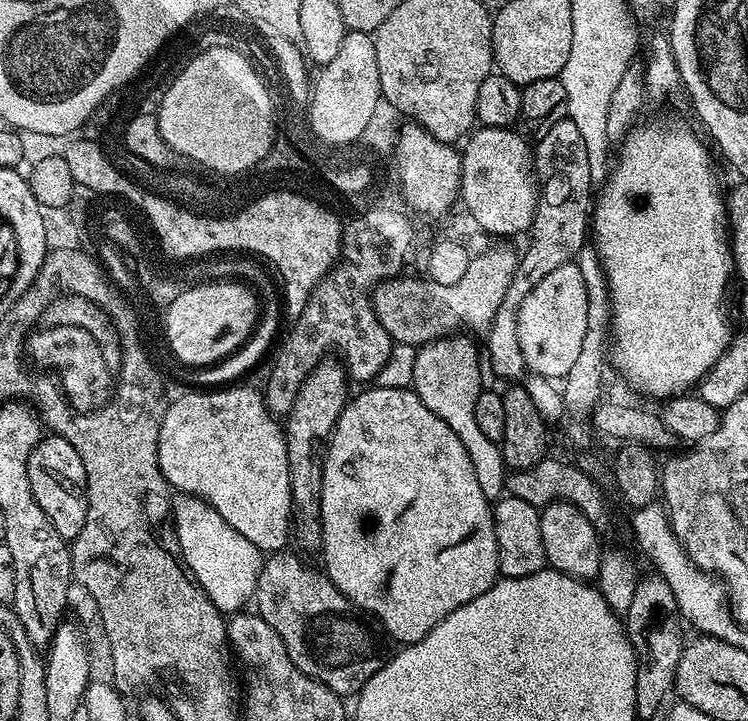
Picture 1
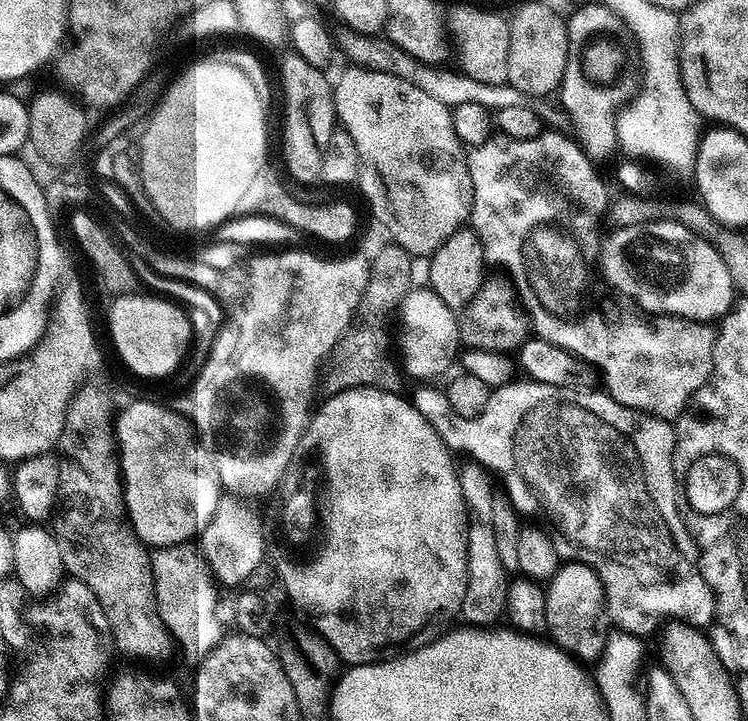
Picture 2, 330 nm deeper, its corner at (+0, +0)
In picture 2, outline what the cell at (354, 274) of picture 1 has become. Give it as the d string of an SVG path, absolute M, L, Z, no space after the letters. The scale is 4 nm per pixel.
M388 242L385 248L377 250L376 257L371 257L366 290L362 294L360 305L356 308L355 323L336 343L322 372L322 388L325 388L328 396L351 388L377 388L387 392L400 392L403 389L405 377L394 356L392 361L392 356L388 353L388 315L391 312L393 315L399 309L404 296L413 287L413 261L412 253L395 242Z

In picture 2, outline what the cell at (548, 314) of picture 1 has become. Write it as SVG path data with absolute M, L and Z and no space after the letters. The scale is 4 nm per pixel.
M652 221L626 226L610 236L598 248L600 268L609 286L617 288L635 307L649 314L701 322L719 321L732 309L730 271L711 241L696 236L686 226L676 221Z

